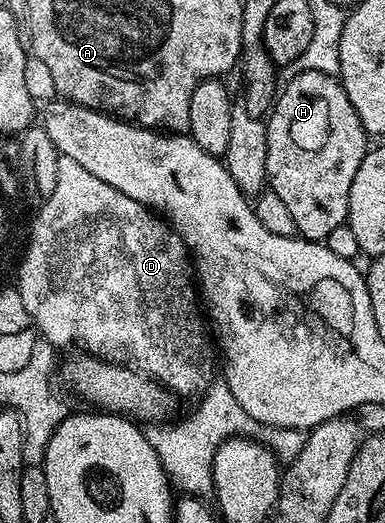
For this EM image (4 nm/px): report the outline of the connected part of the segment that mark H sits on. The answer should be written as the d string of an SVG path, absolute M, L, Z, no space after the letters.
M302 72L295 79L287 82L282 91L277 92L272 104L272 110L265 120L266 136L268 137L268 157L266 158L266 181L269 190L276 193L276 197L284 200L284 205L292 213L292 221L296 221L296 229L301 238L311 241L325 241L332 229L343 226L347 222L349 213L349 194L352 190L352 177L356 177L356 169L360 169L360 161L368 150L368 136L362 128L360 117L356 117L356 109L352 109L352 101L348 101L348 93L344 93L341 82L335 76L320 72Z

